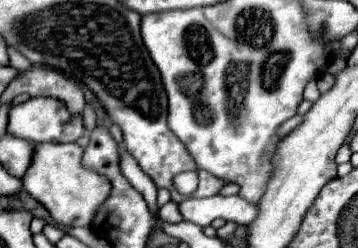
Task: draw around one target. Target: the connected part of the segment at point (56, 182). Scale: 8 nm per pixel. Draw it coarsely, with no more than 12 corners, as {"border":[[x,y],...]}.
{"border":[[76,142],[34,144],[24,188],[56,224],[90,226],[108,180]]}

